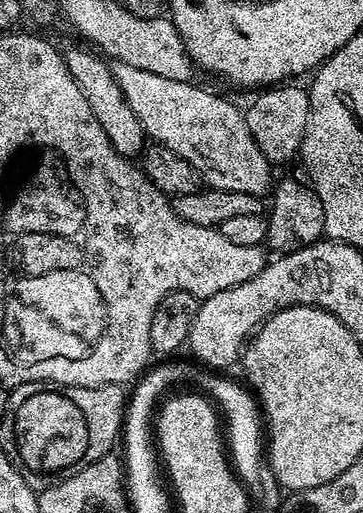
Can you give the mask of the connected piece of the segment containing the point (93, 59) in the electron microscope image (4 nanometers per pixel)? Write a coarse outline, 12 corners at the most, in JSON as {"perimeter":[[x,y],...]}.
{"perimeter":[[87,47],[66,50],[69,75],[101,131],[128,159],[143,127],[111,74]]}

